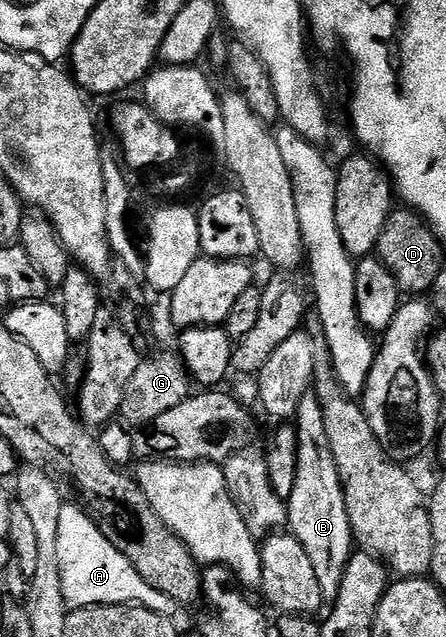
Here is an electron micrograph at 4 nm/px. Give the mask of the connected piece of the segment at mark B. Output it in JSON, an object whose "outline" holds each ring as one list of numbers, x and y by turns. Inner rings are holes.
{"outline":[[310,392,299,400,295,419,298,434,298,464,295,469,295,486,288,498,288,529,307,548,307,557,315,567,319,589,326,600,336,598,343,584,343,576,350,558,355,553,353,529,347,516,345,487,341,485,339,468,331,452,331,440,323,421,323,408,317,395]]}

